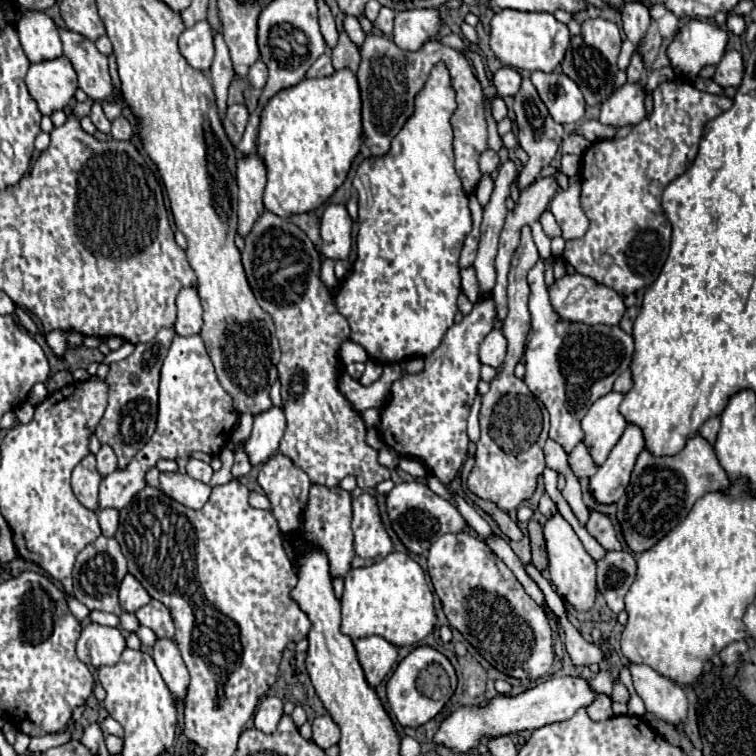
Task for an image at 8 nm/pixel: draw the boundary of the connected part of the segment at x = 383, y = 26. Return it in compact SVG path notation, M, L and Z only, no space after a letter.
M381 7L379 17L373 21L373 27L379 29L385 37L391 37L391 31L393 31L393 17L395 17L395 11L391 11L389 7Z

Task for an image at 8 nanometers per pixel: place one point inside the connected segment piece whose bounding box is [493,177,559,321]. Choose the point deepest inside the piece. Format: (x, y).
(534, 200)

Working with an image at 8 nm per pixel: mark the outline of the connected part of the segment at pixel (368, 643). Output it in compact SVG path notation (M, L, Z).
M363 637L355 641L359 663L371 687L377 687L397 661L397 647L383 637Z

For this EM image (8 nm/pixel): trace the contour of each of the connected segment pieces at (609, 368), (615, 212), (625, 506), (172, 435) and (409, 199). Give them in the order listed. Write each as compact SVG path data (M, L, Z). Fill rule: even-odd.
M543 261L529 271L527 275L531 287L529 311L531 311L531 339L525 349L525 385L529 391L541 399L549 417L551 429L549 437L557 441L565 451L571 451L581 439L581 419L589 407L603 395L607 395L615 379L629 369L633 355L633 337L627 335L621 327L609 325L585 325L585 323L567 323L561 321L549 303L547 285L543 281Z
M665 81L653 91L653 111L639 125L635 125L627 137L619 141L597 141L585 151L581 171L581 207L591 221L591 227L581 239L567 241L563 253L577 273L615 289L623 297L649 287L659 277L671 239L671 223L661 207L661 193L695 161L707 121L721 115L731 105L733 101L727 95L703 93L691 83Z
M699 435L691 437L685 449L675 457L653 457L649 451L643 451L637 457L629 487L617 503L617 519L627 547L633 553L651 549L687 517L697 499L711 491L727 493L729 487L731 481L719 465L713 447Z
M175 335L169 347L169 353L163 361L163 367L161 367L157 429L151 441L127 465L127 471L115 471L101 481L99 509L107 509L107 507L123 509L145 487L143 477L147 469L155 467L159 459L189 457L191 451L203 451L209 455L217 455L225 447L227 439L231 437L231 431L237 419L239 419L239 413L233 409L231 397L217 381L213 363L205 351L201 337L199 335L191 335L191 337Z
M439 61L431 69L423 89L415 95L413 115L391 141L391 149L381 157L365 159L353 179L353 187L359 195L357 259L351 275L343 279L335 291L335 305L351 327L351 341L359 343L367 355L379 363L397 363L405 357L429 355L439 347L457 313L457 297L461 291L457 261L463 241L471 231L471 211L469 197L453 167L451 115L455 109L457 101L451 75L447 65ZM361 175L367 175L371 181L371 201L359 179Z

